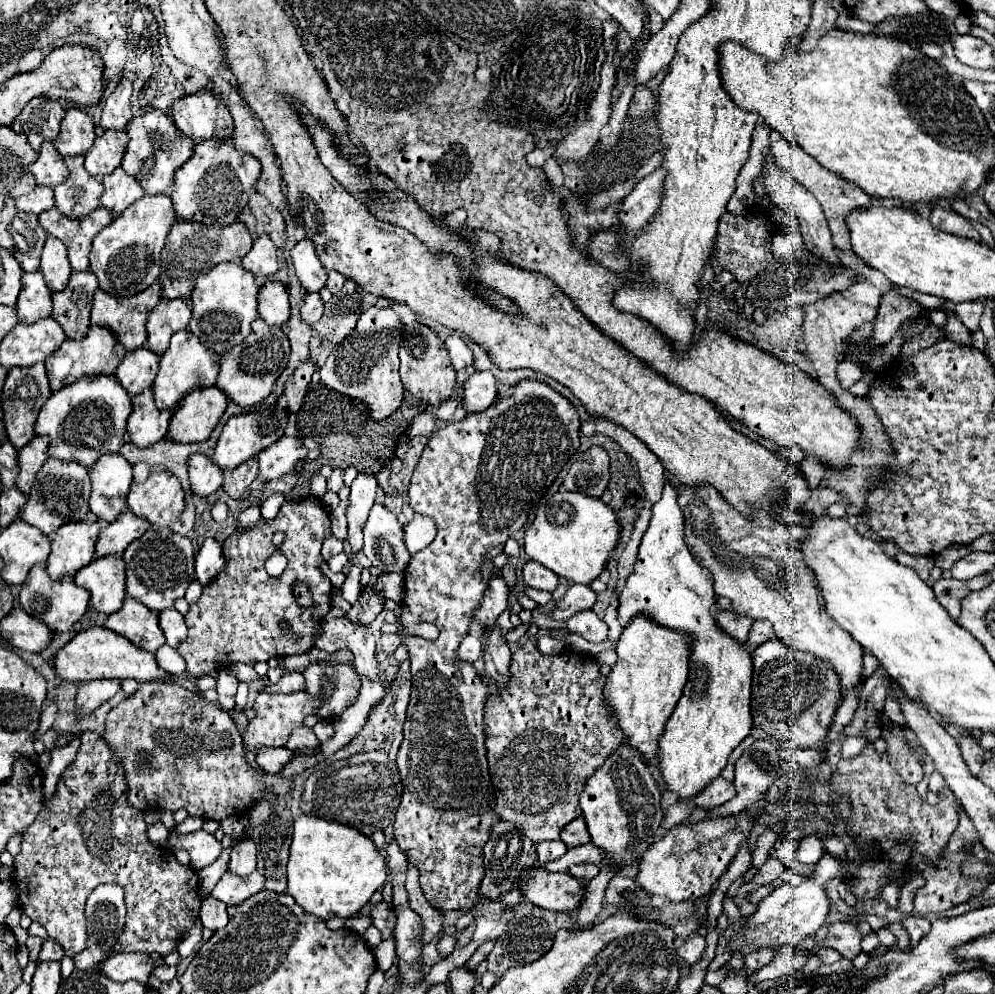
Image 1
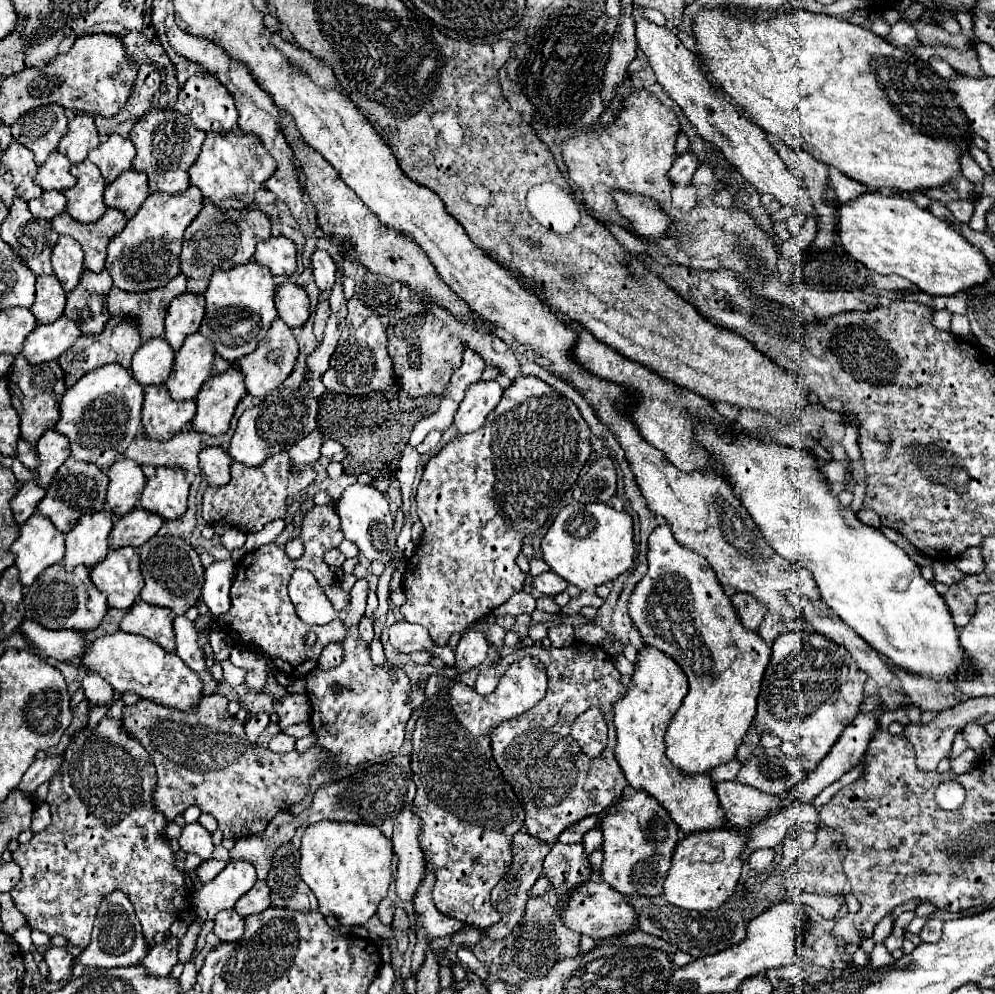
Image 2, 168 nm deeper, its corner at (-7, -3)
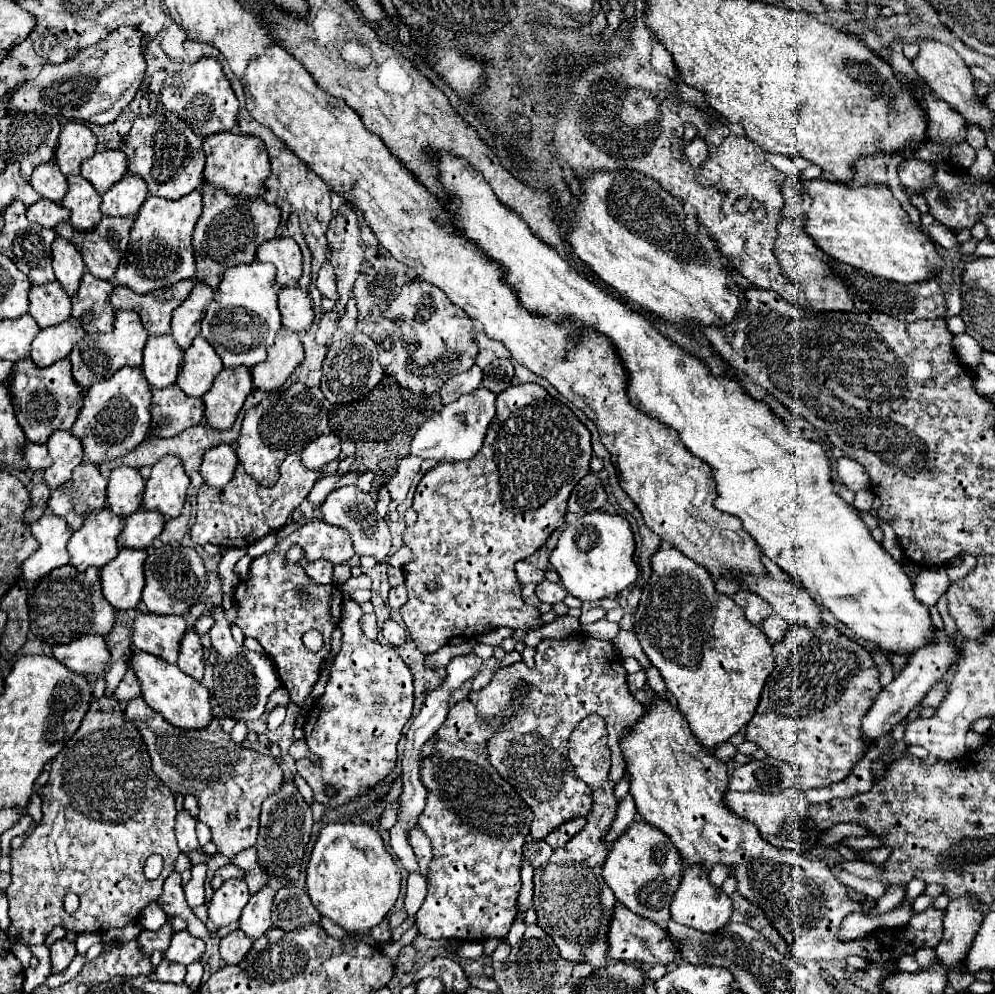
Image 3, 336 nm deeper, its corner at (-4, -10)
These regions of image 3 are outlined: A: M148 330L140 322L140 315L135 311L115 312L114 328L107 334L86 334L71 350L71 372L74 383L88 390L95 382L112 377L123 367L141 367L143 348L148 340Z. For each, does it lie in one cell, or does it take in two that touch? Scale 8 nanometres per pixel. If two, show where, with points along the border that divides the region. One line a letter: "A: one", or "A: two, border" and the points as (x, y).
A: one

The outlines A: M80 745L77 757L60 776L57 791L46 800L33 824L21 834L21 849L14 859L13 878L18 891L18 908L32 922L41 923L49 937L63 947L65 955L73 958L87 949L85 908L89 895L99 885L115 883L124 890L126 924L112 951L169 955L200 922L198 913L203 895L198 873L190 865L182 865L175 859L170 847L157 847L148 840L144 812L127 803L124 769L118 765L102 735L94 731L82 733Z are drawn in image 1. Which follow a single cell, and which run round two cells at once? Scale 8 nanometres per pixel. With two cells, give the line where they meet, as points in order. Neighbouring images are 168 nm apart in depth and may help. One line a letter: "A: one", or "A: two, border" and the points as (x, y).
A: one

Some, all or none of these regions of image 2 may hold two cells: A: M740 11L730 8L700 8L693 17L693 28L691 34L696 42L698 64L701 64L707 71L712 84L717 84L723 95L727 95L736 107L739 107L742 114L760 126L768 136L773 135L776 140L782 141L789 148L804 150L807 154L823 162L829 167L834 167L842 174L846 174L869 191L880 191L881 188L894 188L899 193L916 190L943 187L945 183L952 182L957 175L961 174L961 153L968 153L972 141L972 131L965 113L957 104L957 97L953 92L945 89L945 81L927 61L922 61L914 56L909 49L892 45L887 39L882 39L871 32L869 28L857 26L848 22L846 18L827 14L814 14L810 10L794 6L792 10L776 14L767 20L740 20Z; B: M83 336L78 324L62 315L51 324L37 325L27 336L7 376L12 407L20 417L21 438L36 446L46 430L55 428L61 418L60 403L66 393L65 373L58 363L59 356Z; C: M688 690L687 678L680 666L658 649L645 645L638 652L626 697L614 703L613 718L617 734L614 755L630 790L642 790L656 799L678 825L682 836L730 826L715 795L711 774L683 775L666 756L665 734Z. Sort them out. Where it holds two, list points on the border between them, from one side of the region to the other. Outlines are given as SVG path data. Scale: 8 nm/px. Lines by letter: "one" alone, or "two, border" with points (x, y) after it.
A: one
B: two, border (20, 355), (23, 355), (32, 363), (57, 360)
C: one

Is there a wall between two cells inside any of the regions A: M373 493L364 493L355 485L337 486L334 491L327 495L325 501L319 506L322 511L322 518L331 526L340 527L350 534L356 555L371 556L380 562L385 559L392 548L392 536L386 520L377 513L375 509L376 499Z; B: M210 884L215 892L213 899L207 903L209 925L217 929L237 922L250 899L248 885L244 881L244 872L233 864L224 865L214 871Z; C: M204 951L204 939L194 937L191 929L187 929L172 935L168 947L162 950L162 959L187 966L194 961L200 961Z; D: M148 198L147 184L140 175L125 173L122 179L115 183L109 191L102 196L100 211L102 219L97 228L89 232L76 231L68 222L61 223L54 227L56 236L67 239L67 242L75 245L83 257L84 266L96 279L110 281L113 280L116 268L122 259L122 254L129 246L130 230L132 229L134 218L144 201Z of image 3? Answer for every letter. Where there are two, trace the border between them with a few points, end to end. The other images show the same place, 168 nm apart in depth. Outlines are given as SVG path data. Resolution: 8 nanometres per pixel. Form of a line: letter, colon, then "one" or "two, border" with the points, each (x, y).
A: one
B: two, border (243, 878), (227, 878), (214, 890)
C: one
D: two, border (102, 216), (126, 215), (133, 218)

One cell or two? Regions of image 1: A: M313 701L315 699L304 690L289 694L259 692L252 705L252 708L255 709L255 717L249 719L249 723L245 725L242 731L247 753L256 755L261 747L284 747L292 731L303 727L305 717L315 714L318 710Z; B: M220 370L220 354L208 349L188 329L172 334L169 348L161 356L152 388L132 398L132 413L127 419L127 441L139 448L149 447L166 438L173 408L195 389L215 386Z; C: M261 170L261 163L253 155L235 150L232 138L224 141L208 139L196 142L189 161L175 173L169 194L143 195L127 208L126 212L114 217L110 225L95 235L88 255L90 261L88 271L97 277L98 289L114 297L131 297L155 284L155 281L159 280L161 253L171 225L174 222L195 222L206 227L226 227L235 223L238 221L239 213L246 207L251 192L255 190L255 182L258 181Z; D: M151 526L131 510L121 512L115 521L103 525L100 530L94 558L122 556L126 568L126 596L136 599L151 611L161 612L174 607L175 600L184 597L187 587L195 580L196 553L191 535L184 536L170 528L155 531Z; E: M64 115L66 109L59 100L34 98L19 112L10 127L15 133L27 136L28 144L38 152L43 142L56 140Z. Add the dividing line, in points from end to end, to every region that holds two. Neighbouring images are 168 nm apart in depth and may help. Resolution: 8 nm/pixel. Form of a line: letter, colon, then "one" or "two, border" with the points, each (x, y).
A: one
B: two, border (152, 388), (154, 403), (163, 410), (171, 410)
C: two, border (168, 194), (172, 208), (174, 221)
D: two, border (150, 528), (136, 538), (121, 553), (122, 555)
E: one

